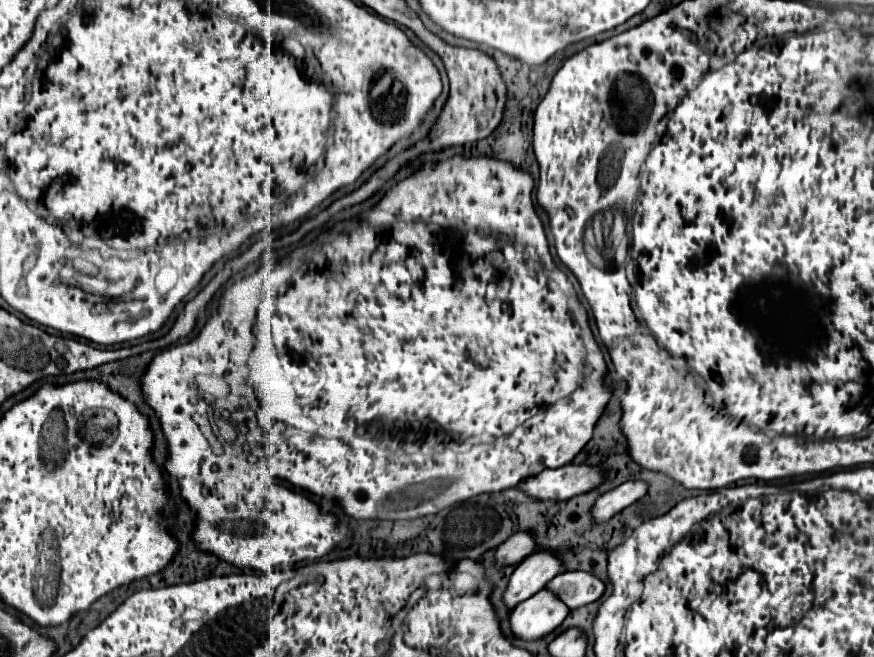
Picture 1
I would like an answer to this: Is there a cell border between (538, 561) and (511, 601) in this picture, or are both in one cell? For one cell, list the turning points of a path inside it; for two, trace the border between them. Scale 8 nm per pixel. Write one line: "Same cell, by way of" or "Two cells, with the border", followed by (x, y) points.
Same cell, by way of (509, 595)

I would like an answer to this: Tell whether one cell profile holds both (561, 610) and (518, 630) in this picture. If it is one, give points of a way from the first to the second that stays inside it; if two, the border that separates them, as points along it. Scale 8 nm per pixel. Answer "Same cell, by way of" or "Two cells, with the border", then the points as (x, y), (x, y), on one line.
Same cell, by way of (547, 621), (524, 632)

